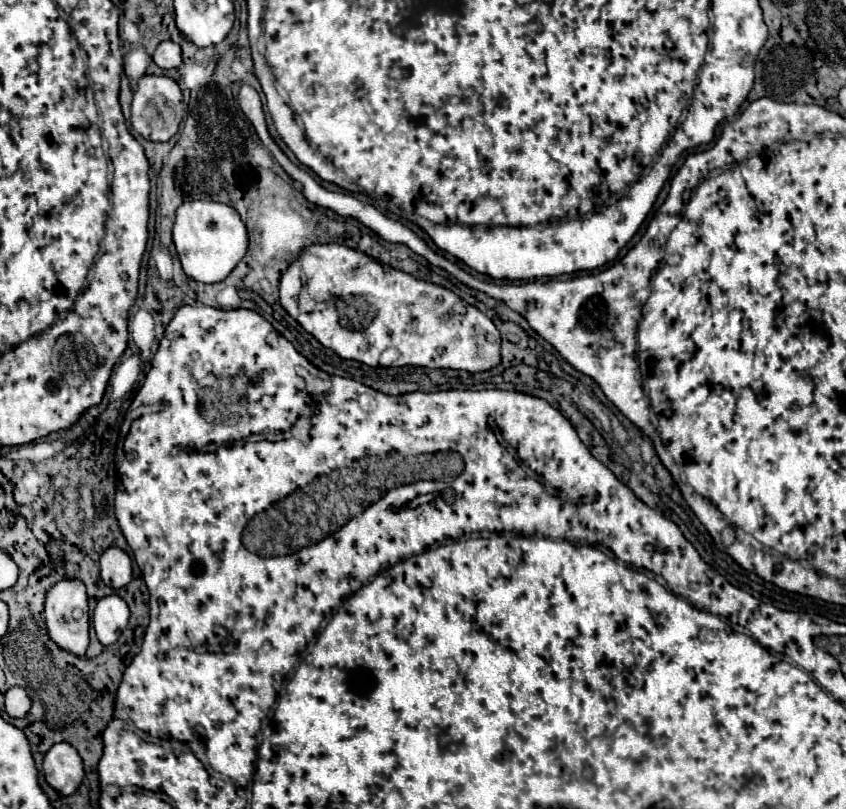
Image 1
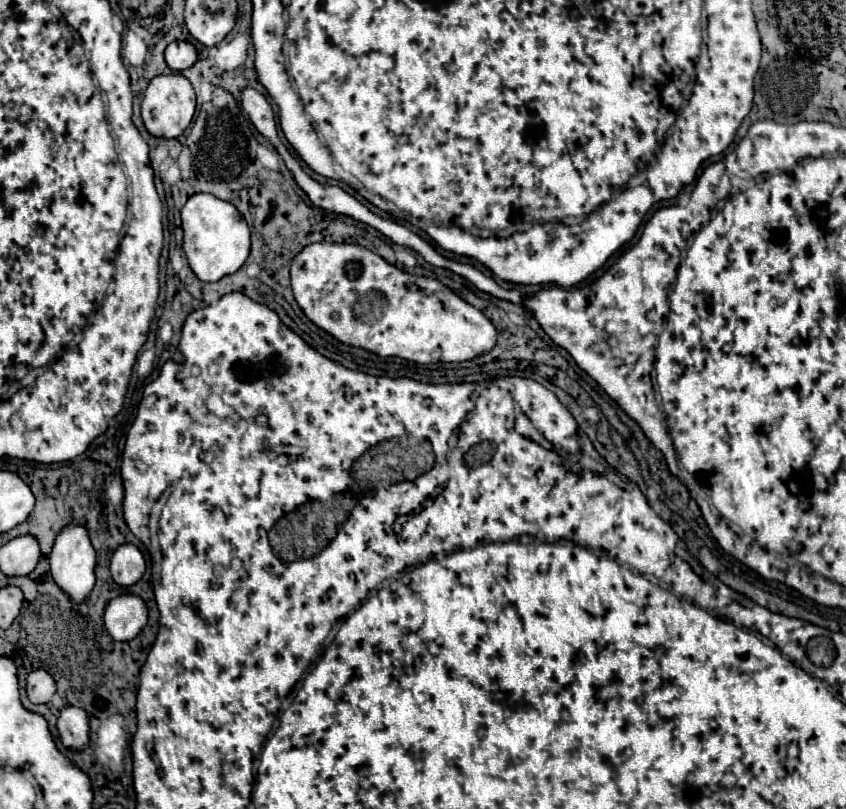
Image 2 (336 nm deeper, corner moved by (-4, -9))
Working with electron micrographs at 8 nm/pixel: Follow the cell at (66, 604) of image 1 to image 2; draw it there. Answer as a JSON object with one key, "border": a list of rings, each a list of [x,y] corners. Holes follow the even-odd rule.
{"border":[[[67,525],[55,539],[53,551],[49,555],[51,561],[51,575],[53,581],[59,585],[61,591],[65,591],[73,601],[85,603],[95,587],[95,549],[89,541],[89,535],[79,525]]]}

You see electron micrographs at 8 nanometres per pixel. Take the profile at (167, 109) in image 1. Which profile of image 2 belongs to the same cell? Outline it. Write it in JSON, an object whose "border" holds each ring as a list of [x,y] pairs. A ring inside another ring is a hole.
{"border":[[[159,75],[149,81],[145,99],[141,103],[141,115],[147,131],[157,139],[177,139],[191,123],[195,113],[195,93],[191,83],[183,75]]]}

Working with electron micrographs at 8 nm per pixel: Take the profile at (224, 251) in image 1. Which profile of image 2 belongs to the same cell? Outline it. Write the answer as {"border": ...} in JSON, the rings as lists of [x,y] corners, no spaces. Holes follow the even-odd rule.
{"border":[[[197,193],[181,209],[183,221],[183,251],[187,255],[189,267],[193,273],[205,281],[219,281],[225,275],[231,275],[243,267],[249,257],[249,229],[243,215],[227,201],[215,199],[213,195]]]}

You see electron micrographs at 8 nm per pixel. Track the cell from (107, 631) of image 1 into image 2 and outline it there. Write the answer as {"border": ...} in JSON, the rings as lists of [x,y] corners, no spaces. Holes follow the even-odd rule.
{"border":[[[119,595],[109,601],[103,621],[115,641],[131,641],[147,623],[147,607],[137,595]]]}

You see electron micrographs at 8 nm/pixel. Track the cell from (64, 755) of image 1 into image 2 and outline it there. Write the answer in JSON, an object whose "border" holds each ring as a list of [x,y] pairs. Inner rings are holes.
{"border":[[[65,707],[57,719],[57,731],[63,747],[83,751],[89,745],[89,719],[79,707]]]}

